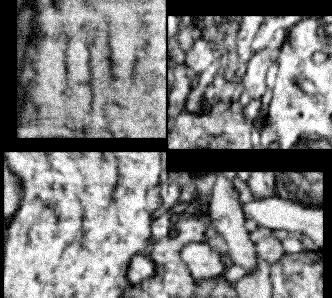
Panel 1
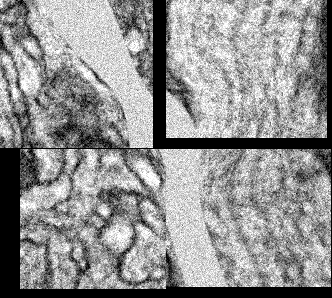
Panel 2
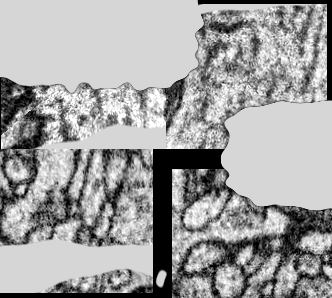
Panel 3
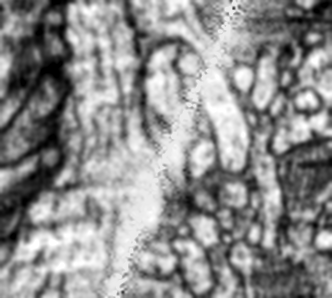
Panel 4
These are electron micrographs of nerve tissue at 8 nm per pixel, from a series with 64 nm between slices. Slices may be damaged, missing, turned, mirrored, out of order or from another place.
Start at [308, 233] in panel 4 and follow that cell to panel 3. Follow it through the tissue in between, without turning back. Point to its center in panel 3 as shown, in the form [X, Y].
[309, 265]

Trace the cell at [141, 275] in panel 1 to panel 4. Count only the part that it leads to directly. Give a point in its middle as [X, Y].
[159, 261]

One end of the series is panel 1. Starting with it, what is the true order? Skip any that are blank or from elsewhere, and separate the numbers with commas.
1, 2, 3, 4

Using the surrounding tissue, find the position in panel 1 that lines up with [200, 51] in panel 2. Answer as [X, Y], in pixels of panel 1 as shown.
[145, 45]

